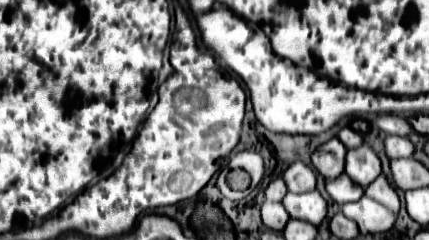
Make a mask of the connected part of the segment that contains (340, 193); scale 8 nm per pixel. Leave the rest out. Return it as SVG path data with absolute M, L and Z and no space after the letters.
M340 174L338 178L326 180L326 190L332 196L332 200L338 204L360 200L364 196L364 188L358 186L356 182L352 182L346 174Z

